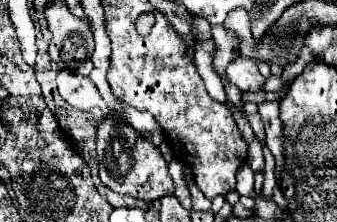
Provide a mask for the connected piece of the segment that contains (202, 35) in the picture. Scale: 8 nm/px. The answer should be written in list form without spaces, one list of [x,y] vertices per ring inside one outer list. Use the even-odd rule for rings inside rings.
[[[197,17],[193,21],[193,33],[195,33],[195,39],[197,41],[203,41],[203,39],[211,39],[211,25],[207,19],[203,17]]]

